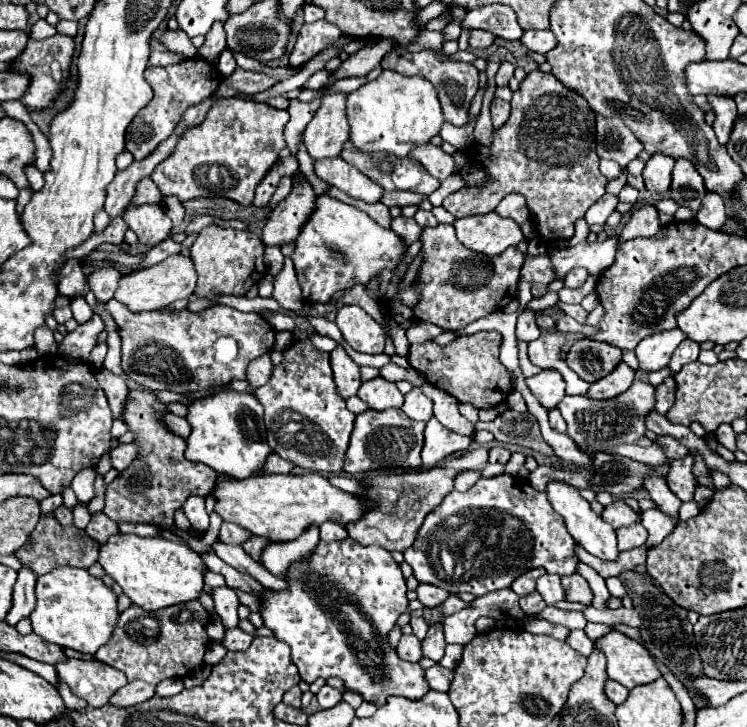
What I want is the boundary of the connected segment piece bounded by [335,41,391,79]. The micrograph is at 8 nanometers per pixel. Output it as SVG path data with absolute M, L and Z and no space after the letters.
M379 41L379 43L371 43L361 47L357 53L349 55L343 65L335 71L335 79L341 77L365 77L367 73L371 73L375 67L379 67L383 55L387 53L387 47L391 47L389 41Z

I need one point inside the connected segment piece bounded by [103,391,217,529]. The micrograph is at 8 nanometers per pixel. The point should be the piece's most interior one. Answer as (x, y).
(156, 485)

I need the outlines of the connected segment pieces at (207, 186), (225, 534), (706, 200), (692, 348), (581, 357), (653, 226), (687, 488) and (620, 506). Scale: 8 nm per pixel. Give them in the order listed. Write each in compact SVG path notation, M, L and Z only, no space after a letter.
M237 97L217 99L207 111L203 123L187 127L179 137L175 151L161 161L151 179L163 197L175 195L181 203L195 197L227 197L241 205L251 205L257 183L265 177L285 147L283 127L287 111L267 103L243 101Z
M223 523L219 531L219 539L229 545L243 545L247 539L251 539L251 533L235 523Z
M707 191L703 195L701 209L697 213L697 221L705 227L721 229L721 225L725 223L725 203L723 203L721 195L717 195L713 191Z
M685 339L685 341L681 341L679 347L675 349L675 353L673 353L671 361L669 361L669 369L671 369L673 373L677 373L685 363L697 361L697 355L699 355L699 345L697 345L695 341Z
M579 339L567 353L567 365L585 381L593 383L609 375L621 363L621 349L595 339Z
M645 205L637 209L631 217L631 221L623 227L619 235L619 245L623 245L629 239L635 237L653 237L659 231L659 219L657 219L657 209L653 205Z
M691 453L685 455L683 459L675 459L667 475L667 485L671 485L671 491L685 503L693 501L693 493L695 493L693 463L695 463L695 457Z
M615 501L611 503L609 507L605 507L603 511L603 521L607 521L613 529L619 529L619 527L631 527L635 525L635 521L639 521L639 515L629 507L625 505L623 501Z

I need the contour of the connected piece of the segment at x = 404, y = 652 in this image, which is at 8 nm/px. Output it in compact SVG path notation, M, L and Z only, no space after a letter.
M401 635L399 645L397 645L397 655L403 661L409 663L417 663L423 655L421 655L421 641L415 635Z

